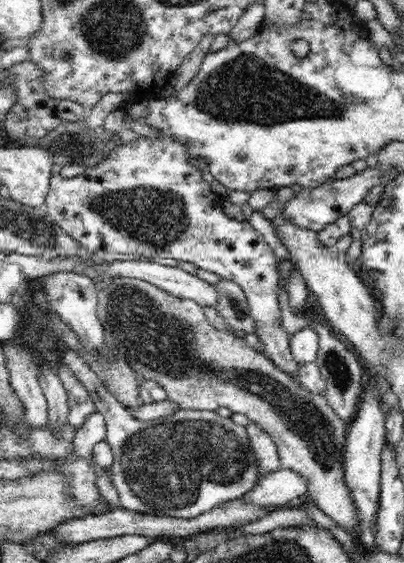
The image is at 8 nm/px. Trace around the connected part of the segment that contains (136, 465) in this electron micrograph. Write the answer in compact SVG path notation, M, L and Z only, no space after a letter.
M59 345L59 355L71 373L79 373L85 379L89 394L94 400L97 412L105 421L106 440L114 451L113 482L118 492L121 507L131 511L141 511L147 515L168 515L172 518L191 519L209 511L227 499L235 499L254 489L256 481L255 456L247 439L245 426L231 418L219 416L213 410L183 410L172 416L156 420L137 419L127 413L124 406L104 387L103 382L92 373L89 365L73 350Z

